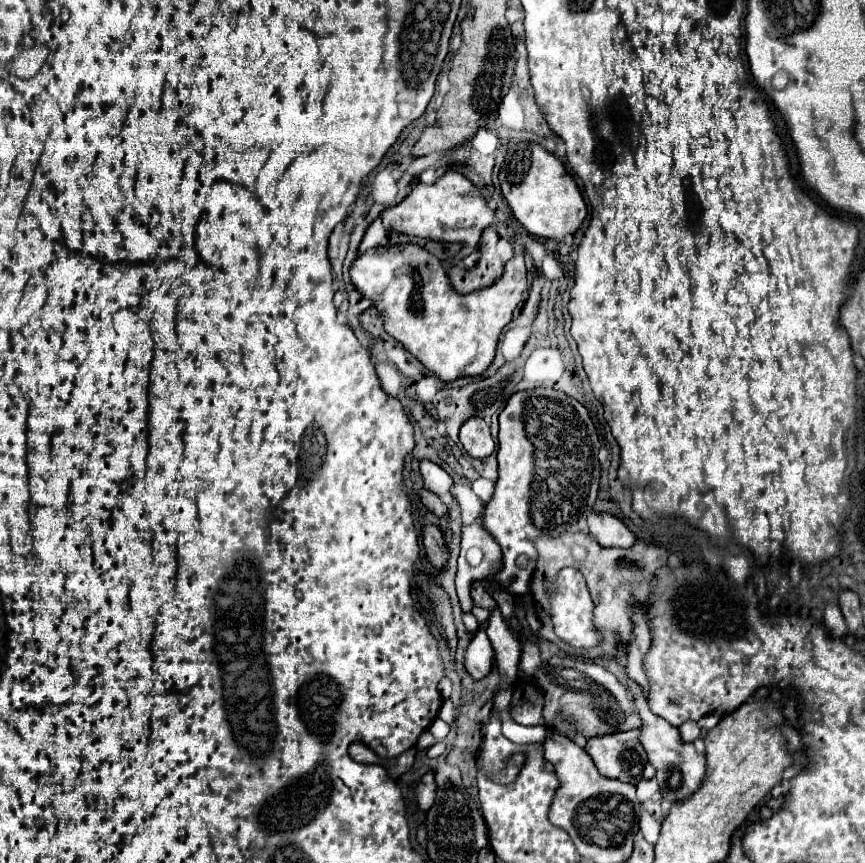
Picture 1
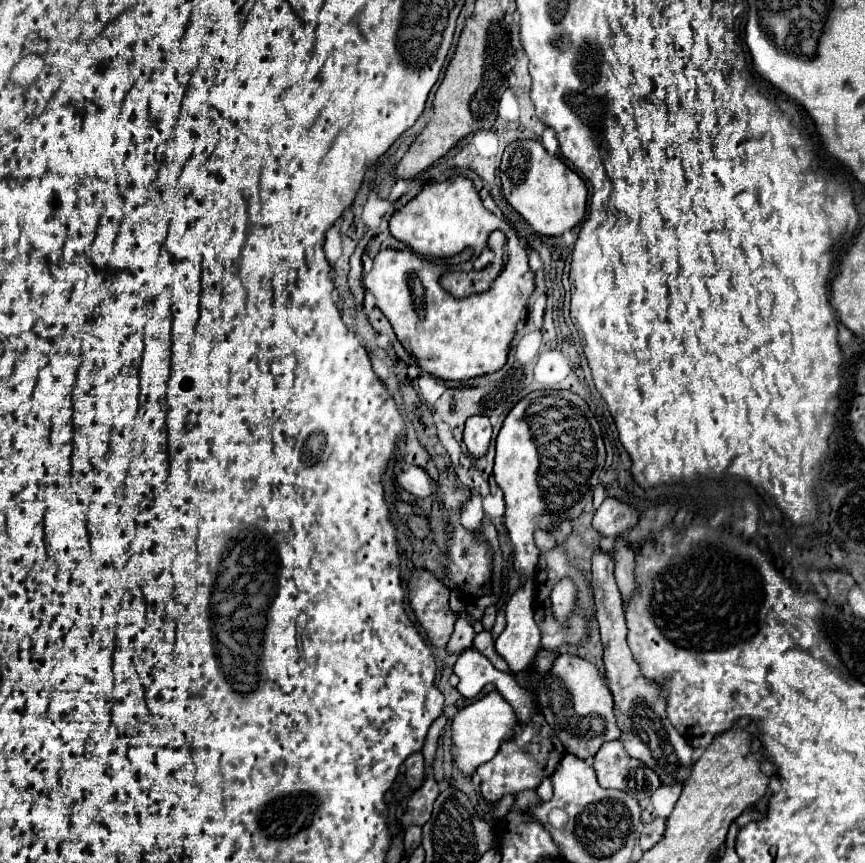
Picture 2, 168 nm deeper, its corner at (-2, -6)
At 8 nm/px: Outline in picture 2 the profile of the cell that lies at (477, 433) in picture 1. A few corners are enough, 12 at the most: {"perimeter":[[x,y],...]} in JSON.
{"perimeter":[[486,416],[466,420],[464,444],[474,458],[488,452],[492,426]]}

